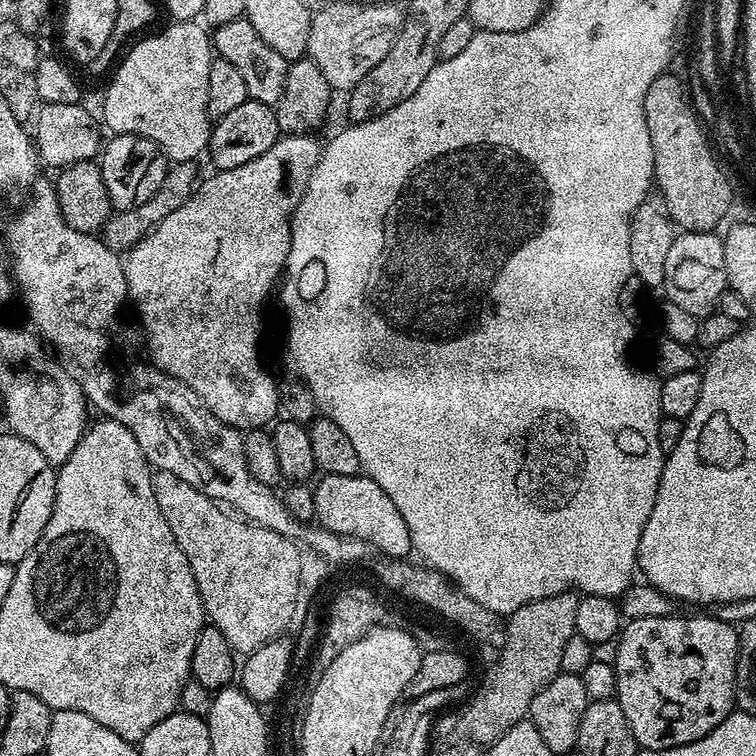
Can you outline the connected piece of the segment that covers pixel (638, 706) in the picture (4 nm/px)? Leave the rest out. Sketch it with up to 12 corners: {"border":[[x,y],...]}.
{"border":[[716,616],[628,620],[615,699],[641,749],[734,710],[740,637]]}

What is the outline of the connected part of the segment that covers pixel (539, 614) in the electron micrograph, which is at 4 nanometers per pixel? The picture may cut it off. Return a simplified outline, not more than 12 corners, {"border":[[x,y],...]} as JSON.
{"border":[[580,596],[507,617],[496,665],[455,720],[490,746],[560,675]]}

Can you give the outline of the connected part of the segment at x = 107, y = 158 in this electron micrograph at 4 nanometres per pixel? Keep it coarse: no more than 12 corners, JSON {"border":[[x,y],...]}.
{"border":[[121,132],[98,165],[116,212],[162,186],[170,161],[150,138]]}

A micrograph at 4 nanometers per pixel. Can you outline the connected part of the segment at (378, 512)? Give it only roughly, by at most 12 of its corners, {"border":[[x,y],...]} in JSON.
{"border":[[321,475],[319,527],[413,551],[406,518],[368,476]]}

